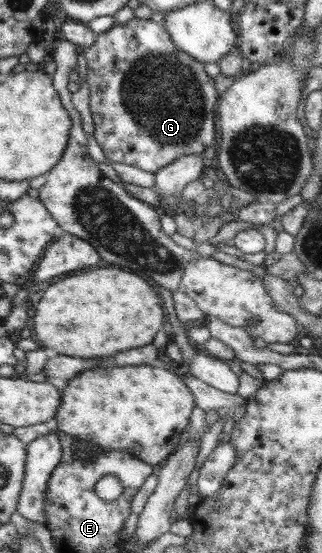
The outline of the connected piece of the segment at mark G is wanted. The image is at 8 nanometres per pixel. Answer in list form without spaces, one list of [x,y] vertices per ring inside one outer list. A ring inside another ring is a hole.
[[[131,18],[131,20],[125,24],[115,24],[109,28],[107,32],[97,34],[95,42],[81,51],[84,53],[87,60],[89,104],[94,122],[94,136],[107,159],[154,173],[157,172],[159,168],[170,165],[171,162],[177,160],[179,157],[193,154],[203,155],[205,149],[213,144],[216,126],[215,111],[219,98],[214,80],[205,72],[204,63],[191,58],[191,55],[184,53],[175,46],[175,43],[171,40],[170,34],[165,30],[162,23],[157,23],[151,19]]]

